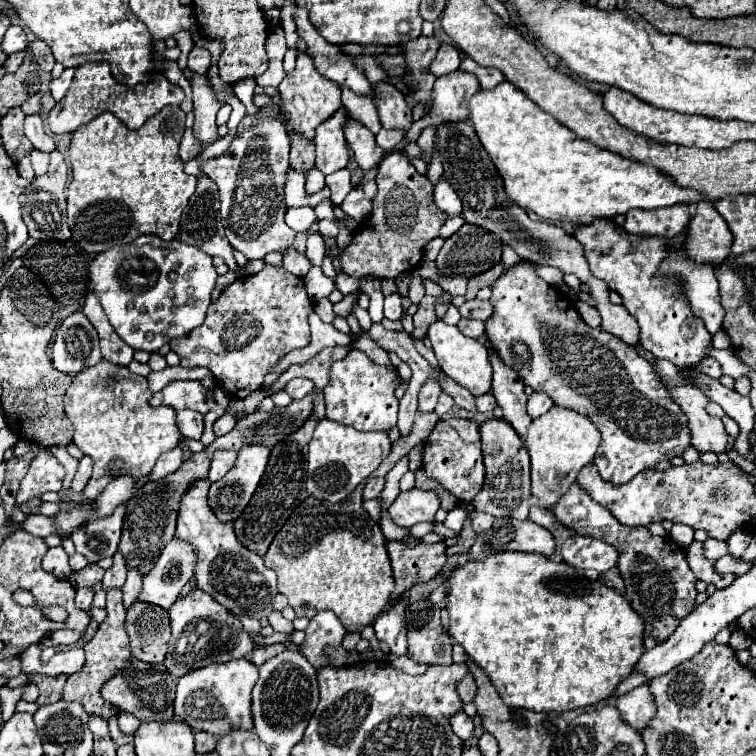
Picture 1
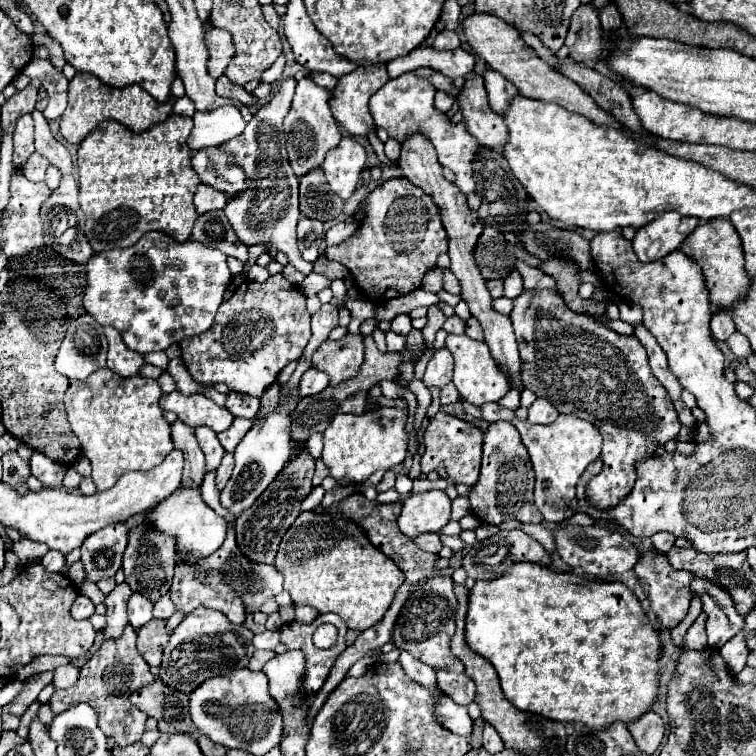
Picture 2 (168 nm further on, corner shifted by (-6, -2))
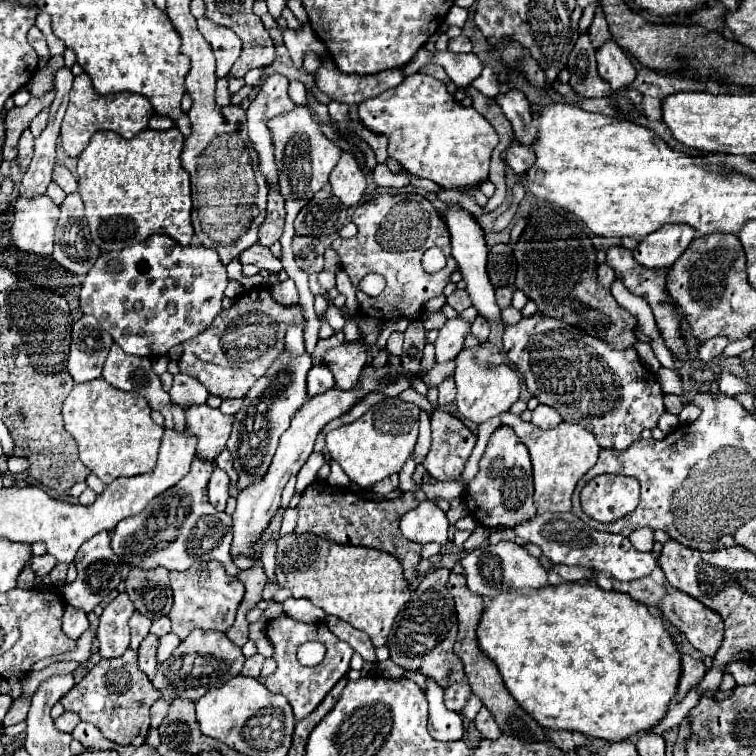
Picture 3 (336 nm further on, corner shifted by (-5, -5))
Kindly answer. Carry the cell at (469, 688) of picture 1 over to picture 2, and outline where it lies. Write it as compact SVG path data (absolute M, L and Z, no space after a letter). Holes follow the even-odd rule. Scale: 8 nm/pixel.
M435 668L435 676L437 676L437 684L443 692L447 692L447 696L461 704L467 706L473 702L475 698L475 682L467 676L467 674L453 674L449 670L439 670Z

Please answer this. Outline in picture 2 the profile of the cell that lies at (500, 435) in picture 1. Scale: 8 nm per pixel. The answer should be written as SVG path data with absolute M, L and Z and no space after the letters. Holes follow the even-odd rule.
M493 422L485 432L481 476L469 494L473 514L487 524L501 524L507 520L541 524L543 516L533 504L533 482L533 464L517 428L511 422Z

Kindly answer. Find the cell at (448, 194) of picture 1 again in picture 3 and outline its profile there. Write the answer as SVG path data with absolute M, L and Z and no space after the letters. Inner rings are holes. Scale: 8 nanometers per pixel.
M410 75L402 85L360 103L358 115L368 131L388 137L388 155L420 179L430 179L442 189L456 189L488 175L498 133L474 107L458 103L434 77Z

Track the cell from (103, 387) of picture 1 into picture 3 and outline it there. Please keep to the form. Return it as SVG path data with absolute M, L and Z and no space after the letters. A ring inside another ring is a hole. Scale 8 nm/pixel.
M98 377L94 381L78 383L70 391L62 405L62 415L66 431L78 445L80 461L102 479L104 485L110 485L118 477L148 473L156 467L164 427L152 421L150 405L142 395L120 391Z

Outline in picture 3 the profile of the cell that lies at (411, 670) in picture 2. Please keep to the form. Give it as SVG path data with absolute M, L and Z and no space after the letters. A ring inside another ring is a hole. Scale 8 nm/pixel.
M426 679L426 699L430 705L430 719L428 719L428 731L438 741L458 741L464 735L462 715L446 709L444 705L444 691L432 683L432 679Z

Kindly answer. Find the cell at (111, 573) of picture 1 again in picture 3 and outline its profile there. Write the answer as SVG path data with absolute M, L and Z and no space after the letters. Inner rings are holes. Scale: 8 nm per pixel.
M120 593L102 613L100 627L98 627L98 641L100 641L100 655L104 659L122 657L128 643L130 643L130 629L128 619L134 613L134 605L126 593Z

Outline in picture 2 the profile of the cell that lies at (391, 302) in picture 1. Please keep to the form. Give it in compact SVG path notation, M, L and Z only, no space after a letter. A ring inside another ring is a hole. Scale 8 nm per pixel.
M397 314L393 320L391 320L391 330L397 332L397 334L407 334L411 330L411 318L409 314Z

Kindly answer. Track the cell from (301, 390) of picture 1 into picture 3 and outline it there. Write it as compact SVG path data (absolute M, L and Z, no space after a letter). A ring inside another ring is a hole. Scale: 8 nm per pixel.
M314 365L310 369L310 375L308 375L308 395L310 397L328 391L334 385L336 385L334 383L334 375L332 375L332 371L326 365Z

